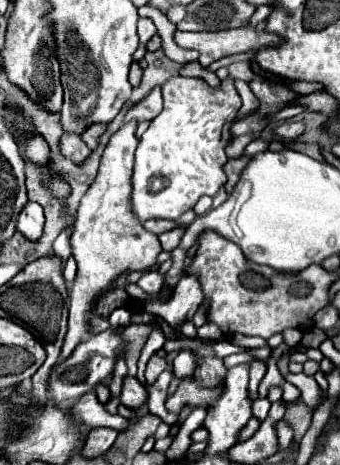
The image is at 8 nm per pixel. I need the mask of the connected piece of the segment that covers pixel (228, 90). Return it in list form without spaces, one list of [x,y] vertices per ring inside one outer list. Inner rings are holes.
[[[176,75],[162,85],[162,97],[162,113],[150,121],[136,147],[132,205],[140,221],[178,219],[202,195],[214,197],[227,181],[223,169],[228,161],[225,147],[232,139],[228,133],[240,107],[234,79],[226,77],[218,87],[210,87],[202,79]]]

